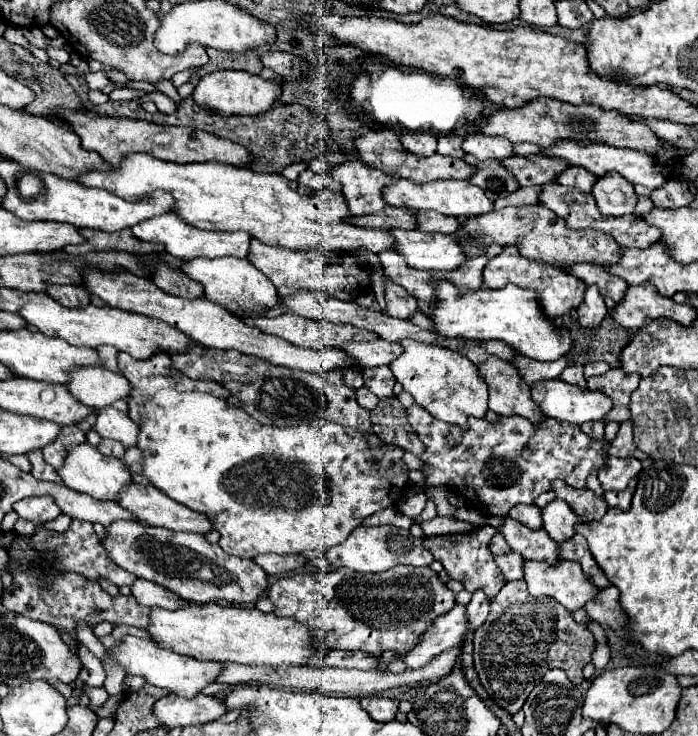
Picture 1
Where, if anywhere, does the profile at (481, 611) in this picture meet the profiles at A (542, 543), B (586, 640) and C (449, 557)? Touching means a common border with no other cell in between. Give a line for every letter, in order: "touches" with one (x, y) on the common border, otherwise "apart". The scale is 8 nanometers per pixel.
A: apart
B: touches (487, 616)
C: touches (483, 592)

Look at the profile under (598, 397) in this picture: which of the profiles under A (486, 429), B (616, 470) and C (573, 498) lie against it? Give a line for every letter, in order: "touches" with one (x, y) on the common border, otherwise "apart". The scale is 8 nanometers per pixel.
A: touches (563, 421)
B: apart
C: apart

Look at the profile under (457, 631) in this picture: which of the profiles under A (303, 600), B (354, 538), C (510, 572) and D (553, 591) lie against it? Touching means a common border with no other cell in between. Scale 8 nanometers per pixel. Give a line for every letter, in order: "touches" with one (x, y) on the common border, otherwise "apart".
A: touches (427, 629)
B: apart
C: apart
D: apart

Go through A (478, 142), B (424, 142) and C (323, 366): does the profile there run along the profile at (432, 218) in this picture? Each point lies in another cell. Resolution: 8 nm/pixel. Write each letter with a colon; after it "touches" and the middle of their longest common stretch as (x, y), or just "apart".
A: apart
B: apart
C: apart

